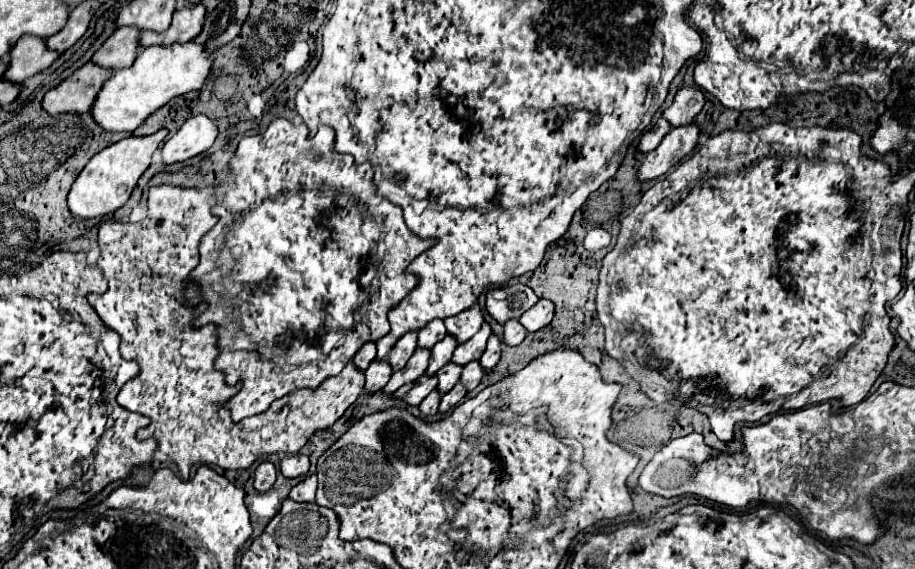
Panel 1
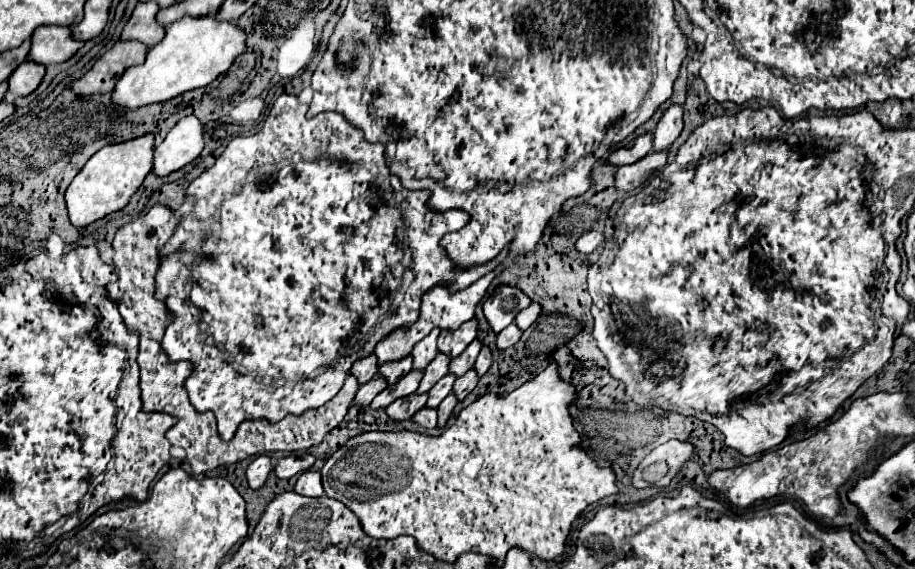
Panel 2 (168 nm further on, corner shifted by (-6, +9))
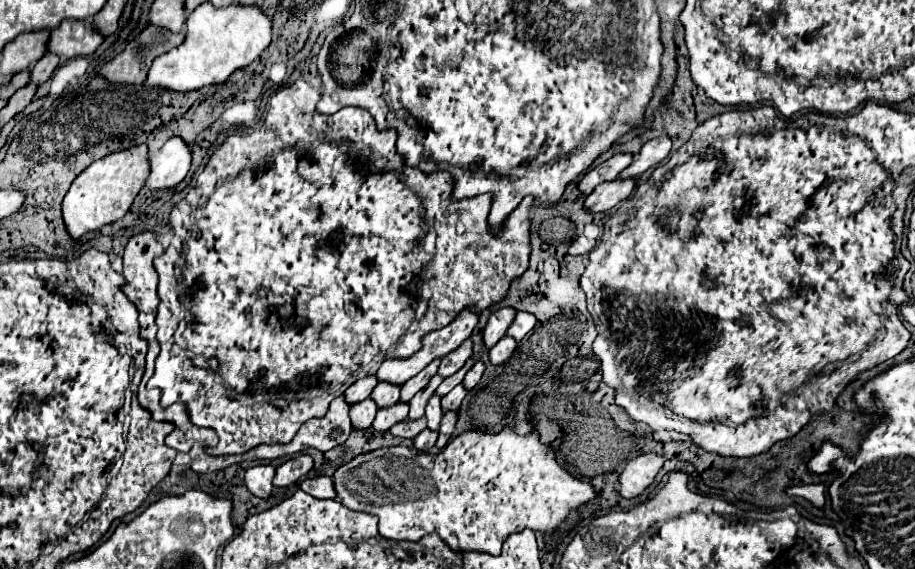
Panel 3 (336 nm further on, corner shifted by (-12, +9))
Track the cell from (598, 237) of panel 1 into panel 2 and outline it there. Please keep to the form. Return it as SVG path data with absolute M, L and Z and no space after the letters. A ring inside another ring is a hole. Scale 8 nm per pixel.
M590 230L590 232L584 232L578 242L576 242L576 250L578 252L584 252L584 254L590 254L596 250L598 244L604 242L604 232L596 232L596 230Z

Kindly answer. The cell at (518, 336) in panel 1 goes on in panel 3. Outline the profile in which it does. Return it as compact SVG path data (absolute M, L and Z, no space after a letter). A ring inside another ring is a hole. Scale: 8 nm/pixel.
M504 336L496 346L490 348L490 352L488 352L490 362L492 362L492 364L504 364L504 362L512 356L514 350L516 350L516 342L514 342L512 338Z

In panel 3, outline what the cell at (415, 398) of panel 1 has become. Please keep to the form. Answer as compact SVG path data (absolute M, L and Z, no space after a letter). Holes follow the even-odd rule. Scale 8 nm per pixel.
M420 418L414 422L404 420L404 422L398 422L396 426L392 426L390 434L398 436L398 438L416 438L416 434L420 434L424 428L426 428L426 418Z

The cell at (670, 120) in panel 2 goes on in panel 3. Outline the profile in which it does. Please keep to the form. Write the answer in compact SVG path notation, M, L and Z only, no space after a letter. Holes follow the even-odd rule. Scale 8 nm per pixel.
M660 136L660 138L654 138L654 140L646 142L642 146L642 150L638 152L638 156L632 160L632 164L628 168L624 168L618 178L624 180L624 178L642 176L646 170L662 164L664 158L670 154L670 148L672 148L672 140L668 136Z

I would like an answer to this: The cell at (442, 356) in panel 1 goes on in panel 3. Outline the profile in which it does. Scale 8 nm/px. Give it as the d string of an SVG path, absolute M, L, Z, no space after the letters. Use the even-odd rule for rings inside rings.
M434 376L434 378L428 382L428 386L422 388L422 390L410 400L410 416L408 416L408 420L418 420L418 418L424 416L424 408L426 408L426 404L428 404L430 396L434 394L434 390L440 386L440 382L442 382L442 378L440 378L440 376Z

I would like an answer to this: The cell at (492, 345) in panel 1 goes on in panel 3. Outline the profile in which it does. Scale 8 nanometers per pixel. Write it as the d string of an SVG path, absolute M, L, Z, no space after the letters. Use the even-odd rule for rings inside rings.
M476 362L476 364L466 372L466 376L464 376L464 380L462 380L464 388L466 388L466 390L472 390L472 388L480 382L482 372L484 372L484 364L482 364L482 362Z

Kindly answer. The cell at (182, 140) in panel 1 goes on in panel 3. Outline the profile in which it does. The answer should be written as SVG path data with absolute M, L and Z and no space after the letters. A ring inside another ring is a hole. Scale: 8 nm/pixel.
M170 138L156 156L150 158L150 176L144 182L148 190L174 188L190 170L190 148L182 138Z

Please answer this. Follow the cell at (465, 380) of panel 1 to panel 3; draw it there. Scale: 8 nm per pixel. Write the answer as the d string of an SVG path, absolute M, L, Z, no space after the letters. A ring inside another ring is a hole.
M460 384L460 386L456 386L454 390L450 390L444 398L442 398L442 412L448 412L448 410L458 410L460 408L460 402L462 402L462 398L466 396L466 388Z

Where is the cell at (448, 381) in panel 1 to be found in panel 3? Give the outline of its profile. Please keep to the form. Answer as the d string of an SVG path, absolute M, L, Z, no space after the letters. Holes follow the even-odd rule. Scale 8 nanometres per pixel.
M432 396L428 406L426 406L426 420L428 420L428 430L438 430L438 424L442 420L442 408L440 408L440 398Z

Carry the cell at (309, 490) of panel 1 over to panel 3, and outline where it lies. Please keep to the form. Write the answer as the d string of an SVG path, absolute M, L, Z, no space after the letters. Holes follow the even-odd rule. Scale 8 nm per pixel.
M318 476L318 478L306 478L300 488L310 494L316 496L318 500L328 500L328 498L336 498L336 490L334 490L334 482L328 476Z

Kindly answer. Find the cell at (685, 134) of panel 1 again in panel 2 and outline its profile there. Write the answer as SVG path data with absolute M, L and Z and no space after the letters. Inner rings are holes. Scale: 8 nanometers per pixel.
M660 150L660 152L646 154L634 164L620 166L616 172L616 188L622 192L630 192L642 186L656 170L664 168L666 164L668 164L668 150Z

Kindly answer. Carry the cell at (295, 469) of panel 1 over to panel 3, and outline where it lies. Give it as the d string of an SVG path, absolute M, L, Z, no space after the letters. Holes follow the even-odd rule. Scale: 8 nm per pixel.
M294 456L292 460L284 462L282 466L276 468L276 476L274 476L274 486L278 488L286 488L290 484L300 482L310 470L312 470L312 458L310 456Z

